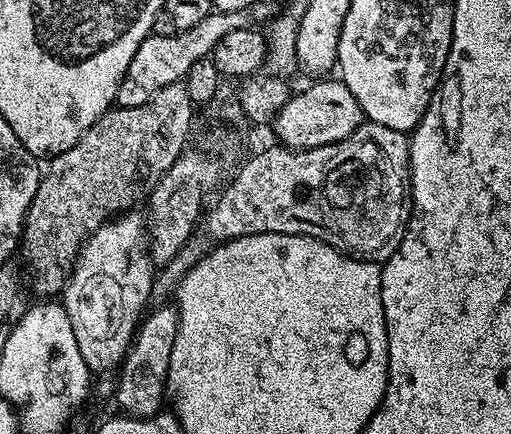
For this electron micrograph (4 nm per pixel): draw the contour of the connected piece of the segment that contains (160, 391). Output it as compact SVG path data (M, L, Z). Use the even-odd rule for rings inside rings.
M165 304L143 315L136 330L128 355L118 367L120 379L116 382L116 402L123 413L130 418L152 418L159 413L166 402L168 369L170 368L170 348L174 346L174 336L178 334L178 312L175 305Z

